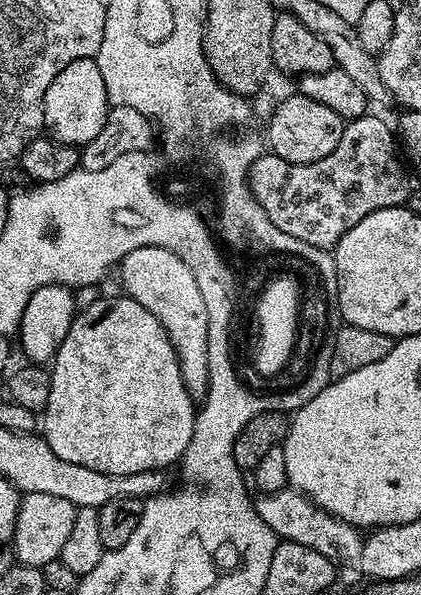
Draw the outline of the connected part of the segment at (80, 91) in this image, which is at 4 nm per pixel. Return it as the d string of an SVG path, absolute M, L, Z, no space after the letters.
M78 59L73 61L73 65L65 65L65 69L53 77L53 85L45 89L43 125L50 138L82 149L89 141L93 141L93 137L97 137L97 133L101 133L101 125L105 125L108 110L101 69L94 59Z

